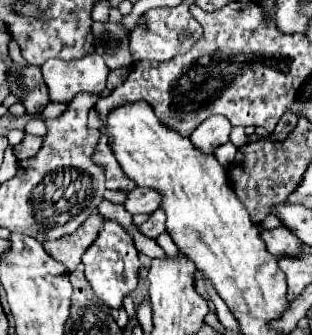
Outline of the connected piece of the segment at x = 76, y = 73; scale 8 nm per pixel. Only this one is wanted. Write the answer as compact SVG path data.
M87 54L73 62L47 60L41 66L41 72L49 88L51 102L69 102L79 92L99 94L105 88L109 68L101 56Z

